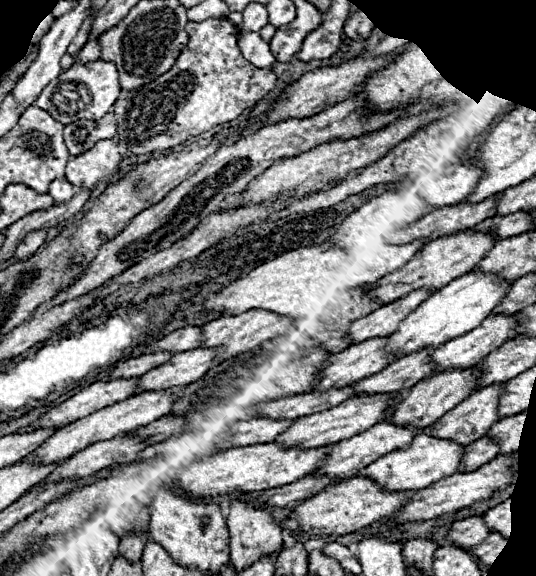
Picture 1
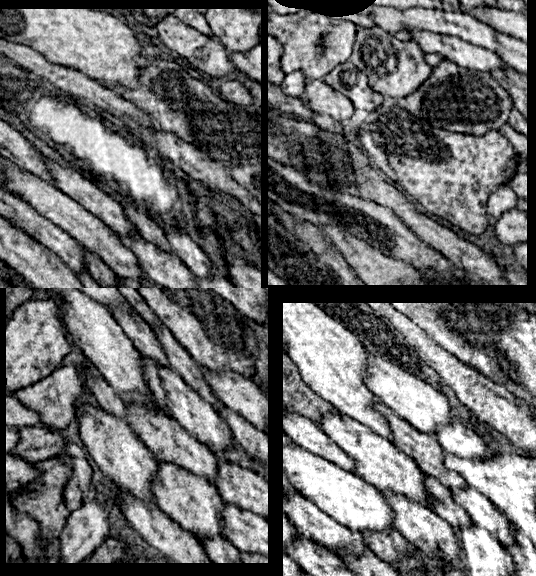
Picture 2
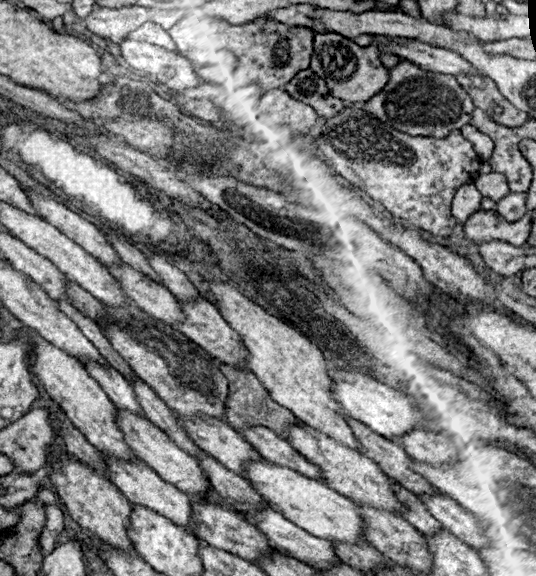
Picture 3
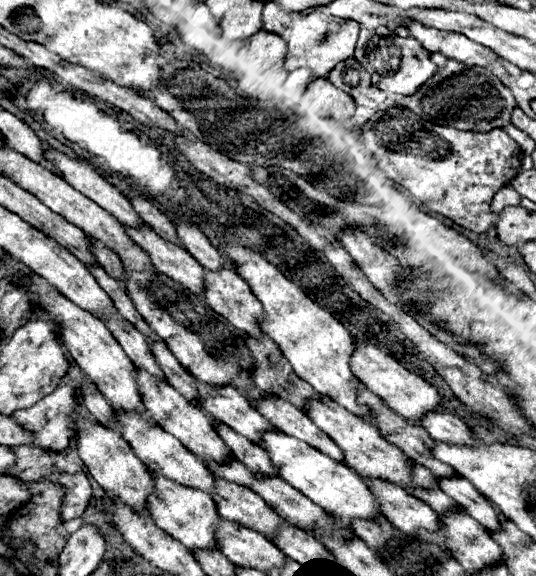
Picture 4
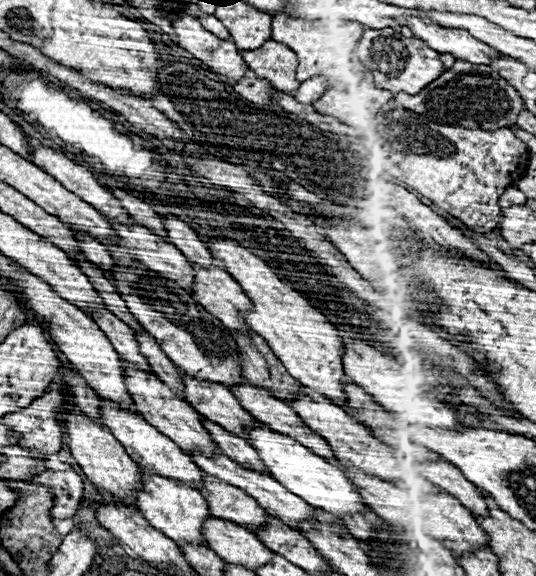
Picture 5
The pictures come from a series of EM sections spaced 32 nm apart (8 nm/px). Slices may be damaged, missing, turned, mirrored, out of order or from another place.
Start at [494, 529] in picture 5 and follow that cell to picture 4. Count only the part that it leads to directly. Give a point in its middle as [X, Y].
[534, 568]

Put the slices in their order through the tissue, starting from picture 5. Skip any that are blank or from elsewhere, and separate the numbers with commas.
5, 4, 2, 3, 1

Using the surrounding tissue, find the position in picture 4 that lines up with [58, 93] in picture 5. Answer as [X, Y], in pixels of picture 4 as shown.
[64, 93]

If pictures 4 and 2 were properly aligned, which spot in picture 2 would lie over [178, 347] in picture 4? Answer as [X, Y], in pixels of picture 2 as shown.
[177, 328]

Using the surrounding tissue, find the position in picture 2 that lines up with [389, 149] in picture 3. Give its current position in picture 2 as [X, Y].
[426, 145]

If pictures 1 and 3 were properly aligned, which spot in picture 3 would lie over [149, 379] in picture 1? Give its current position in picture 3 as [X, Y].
[133, 278]

